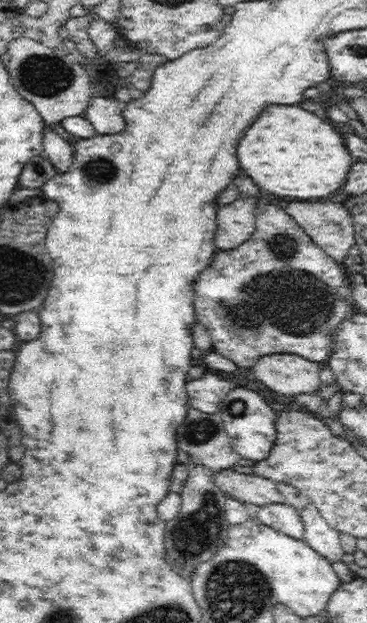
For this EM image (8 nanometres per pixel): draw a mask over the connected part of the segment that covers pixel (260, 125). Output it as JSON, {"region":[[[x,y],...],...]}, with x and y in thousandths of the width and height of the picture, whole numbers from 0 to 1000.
{"region":[[[809,169],[722,172],[651,226],[646,252],[668,281],[678,281],[706,300],[809,321],[902,313],[935,300],[956,268],[951,242],[902,197]]]}

